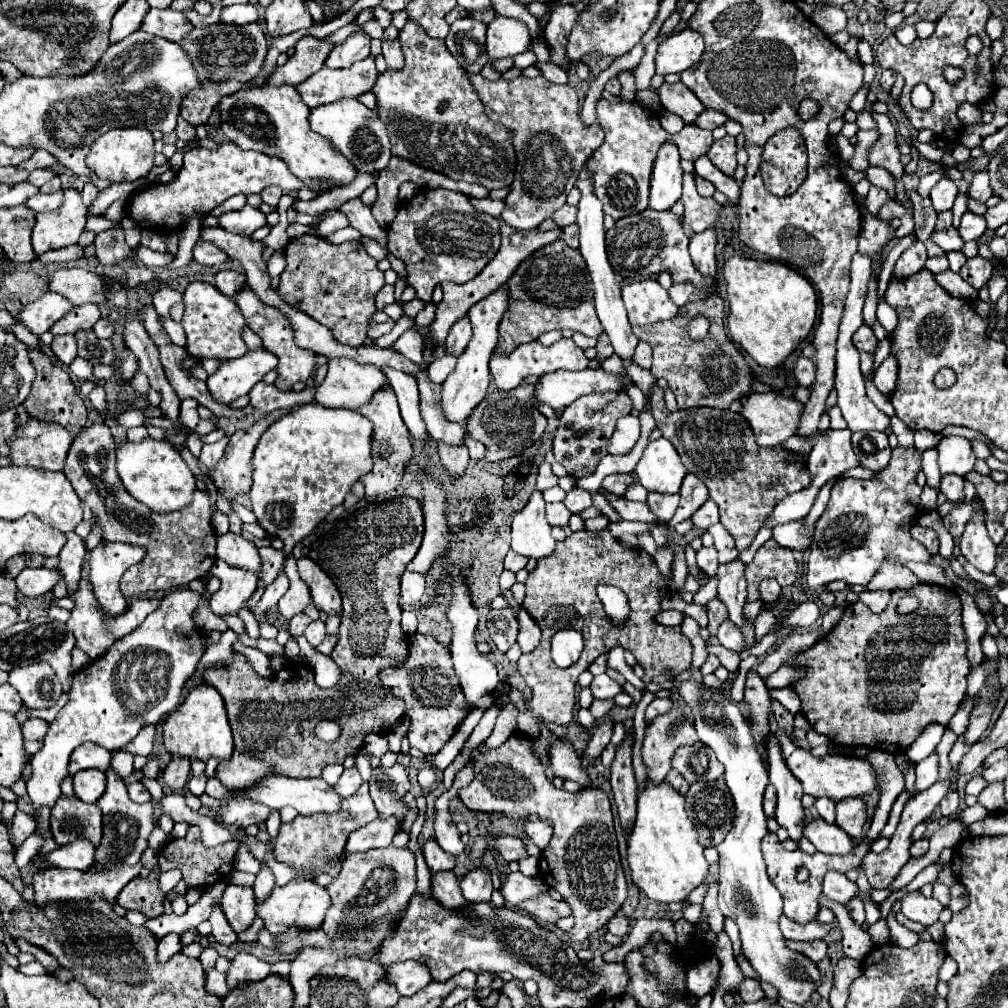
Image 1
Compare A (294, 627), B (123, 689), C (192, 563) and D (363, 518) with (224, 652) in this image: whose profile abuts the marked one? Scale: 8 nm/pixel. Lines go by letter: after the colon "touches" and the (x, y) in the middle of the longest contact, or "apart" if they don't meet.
A: apart
B: touches (198, 661)
C: apart
D: touches (208, 668)

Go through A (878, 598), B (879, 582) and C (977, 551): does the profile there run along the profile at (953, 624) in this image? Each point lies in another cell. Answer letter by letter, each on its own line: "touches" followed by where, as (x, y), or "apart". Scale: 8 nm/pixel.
A: touches (876, 612)
B: touches (906, 588)
C: apart

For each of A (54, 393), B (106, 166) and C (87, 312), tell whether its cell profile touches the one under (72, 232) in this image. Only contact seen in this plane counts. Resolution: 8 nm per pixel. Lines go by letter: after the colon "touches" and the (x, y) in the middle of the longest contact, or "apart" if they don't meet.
A: apart
B: apart
C: apart

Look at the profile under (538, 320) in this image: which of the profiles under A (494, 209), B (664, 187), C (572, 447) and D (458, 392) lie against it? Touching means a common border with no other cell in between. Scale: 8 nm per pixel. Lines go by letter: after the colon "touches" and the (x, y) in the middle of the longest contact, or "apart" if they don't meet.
A: apart
B: apart
C: apart
D: touches (502, 316)

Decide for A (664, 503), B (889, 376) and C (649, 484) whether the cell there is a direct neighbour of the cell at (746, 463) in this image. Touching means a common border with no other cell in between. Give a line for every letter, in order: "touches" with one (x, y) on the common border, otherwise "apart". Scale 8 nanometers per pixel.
A: apart
B: apart
C: touches (677, 452)

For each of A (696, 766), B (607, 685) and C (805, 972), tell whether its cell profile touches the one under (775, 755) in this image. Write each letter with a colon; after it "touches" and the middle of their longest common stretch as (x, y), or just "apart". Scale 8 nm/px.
A: apart
B: apart
C: touches (767, 771)

